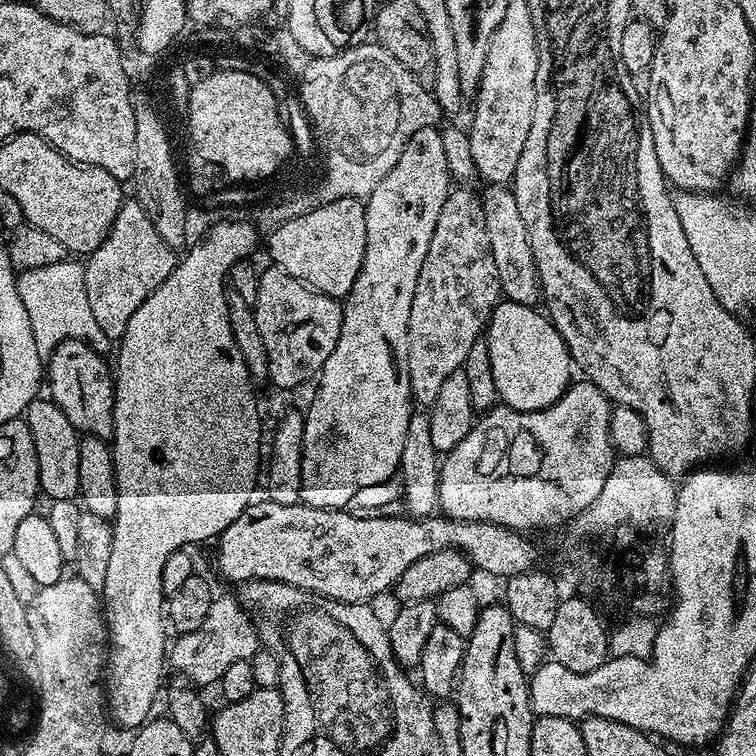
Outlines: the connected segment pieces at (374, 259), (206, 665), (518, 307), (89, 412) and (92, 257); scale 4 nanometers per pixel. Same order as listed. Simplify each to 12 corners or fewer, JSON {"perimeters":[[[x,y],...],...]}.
{"perimeters":[[[441,129],[366,198],[366,254],[304,417],[301,496],[397,475]],[[217,595],[198,630],[166,656],[196,686],[215,685],[261,647],[235,595]],[[501,299],[486,339],[496,394],[548,408],[572,355],[539,307]],[[84,340],[46,360],[50,399],[77,432],[111,437],[114,376]],[[125,199],[84,264],[94,322],[124,335],[178,263]]]}

